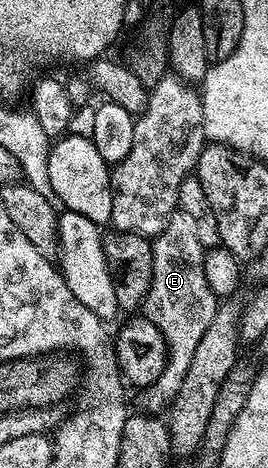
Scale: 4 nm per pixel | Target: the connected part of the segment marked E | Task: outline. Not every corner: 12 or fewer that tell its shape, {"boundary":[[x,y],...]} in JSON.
{"boundary":[[180,210],[152,239],[140,308],[168,345],[144,391],[161,412],[212,325],[220,299],[204,277],[195,219]]}

